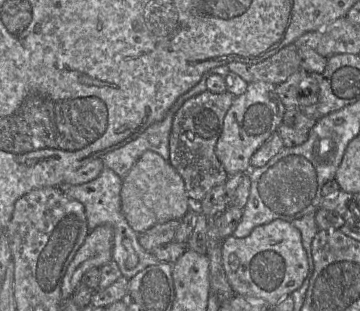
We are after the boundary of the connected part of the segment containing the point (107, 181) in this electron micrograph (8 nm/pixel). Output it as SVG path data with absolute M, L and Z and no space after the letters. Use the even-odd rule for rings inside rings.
M104 166L100 175L94 180L84 184L65 185L64 187L62 187L62 189L69 198L77 200L83 204L85 208L89 232L100 225L107 224L112 226L114 230L112 260L117 263L122 275L130 280L133 276L135 276L143 269L152 265L156 265L160 261L140 245L138 241L139 234L131 228L122 212L120 196L122 182L122 178L120 178L111 169ZM125 238L129 238L131 240L134 253L138 257L138 263L133 268L126 267L126 260L129 257L130 253L128 249L123 245L123 240Z

